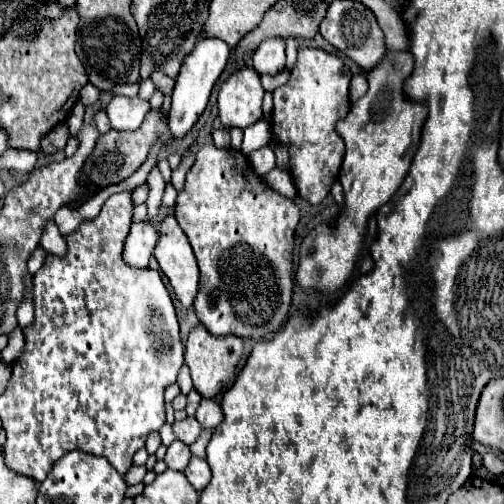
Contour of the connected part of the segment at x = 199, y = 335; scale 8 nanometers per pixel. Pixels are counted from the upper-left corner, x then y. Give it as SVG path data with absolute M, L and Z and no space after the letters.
M197 326L191 330L185 346L185 364L191 370L193 386L203 398L215 398L225 382L229 382L235 374L235 366L243 356L243 340L237 336L213 336L205 326Z

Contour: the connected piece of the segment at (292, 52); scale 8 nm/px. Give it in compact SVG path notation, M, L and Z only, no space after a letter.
M295 38L286 40L286 68L292 70L297 59L297 42Z

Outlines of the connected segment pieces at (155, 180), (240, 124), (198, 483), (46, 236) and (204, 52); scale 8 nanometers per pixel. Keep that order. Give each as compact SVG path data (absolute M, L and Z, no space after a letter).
M157 166L147 176L147 184L149 184L147 208L149 208L149 220L151 220L159 212L159 206L162 205L162 197L165 189L165 180L163 180L163 176L161 176L161 172L159 172Z
M253 66L235 70L219 90L219 118L225 128L247 128L261 116L261 78Z
M193 456L191 462L189 462L189 466L185 468L185 476L191 482L191 486L197 492L201 492L209 484L209 480L211 480L211 468L209 468L207 460Z
M49 220L45 224L43 236L41 236L41 248L47 250L49 254L57 254L57 256L65 256L67 254L67 244L59 232L59 228L55 226L53 220Z
M211 38L199 40L195 50L187 56L187 60L183 60L181 72L175 82L175 90L171 94L173 102L171 102L169 116L167 116L171 136L175 136L173 140L181 140L193 128L193 124L199 120L199 116L203 114L203 110L209 102L209 96L211 96L211 90L213 90L217 78L221 76L221 72L227 66L227 60L229 60L227 44L223 44L223 40L211 40Z

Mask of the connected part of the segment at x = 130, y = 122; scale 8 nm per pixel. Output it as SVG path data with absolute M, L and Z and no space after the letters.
M115 96L107 106L107 116L115 130L137 130L149 110L151 110L149 100L143 100L139 96L135 98Z

